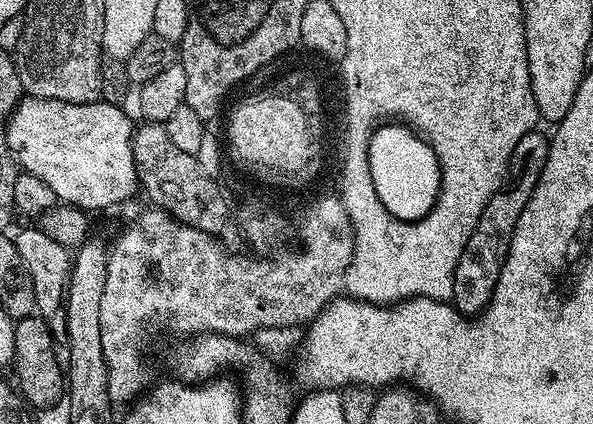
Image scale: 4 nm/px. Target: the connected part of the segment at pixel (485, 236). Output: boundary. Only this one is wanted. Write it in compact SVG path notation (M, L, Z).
M534 129L518 140L510 156L506 181L498 192L494 192L494 196L490 196L490 204L482 208L482 216L478 216L478 224L454 268L451 297L461 311L479 312L492 298L508 255L512 233L518 224L518 216L522 216L522 208L526 208L526 200L530 200L538 184L538 176L542 176L542 168L546 168L550 138L547 133L540 133L539 129Z

